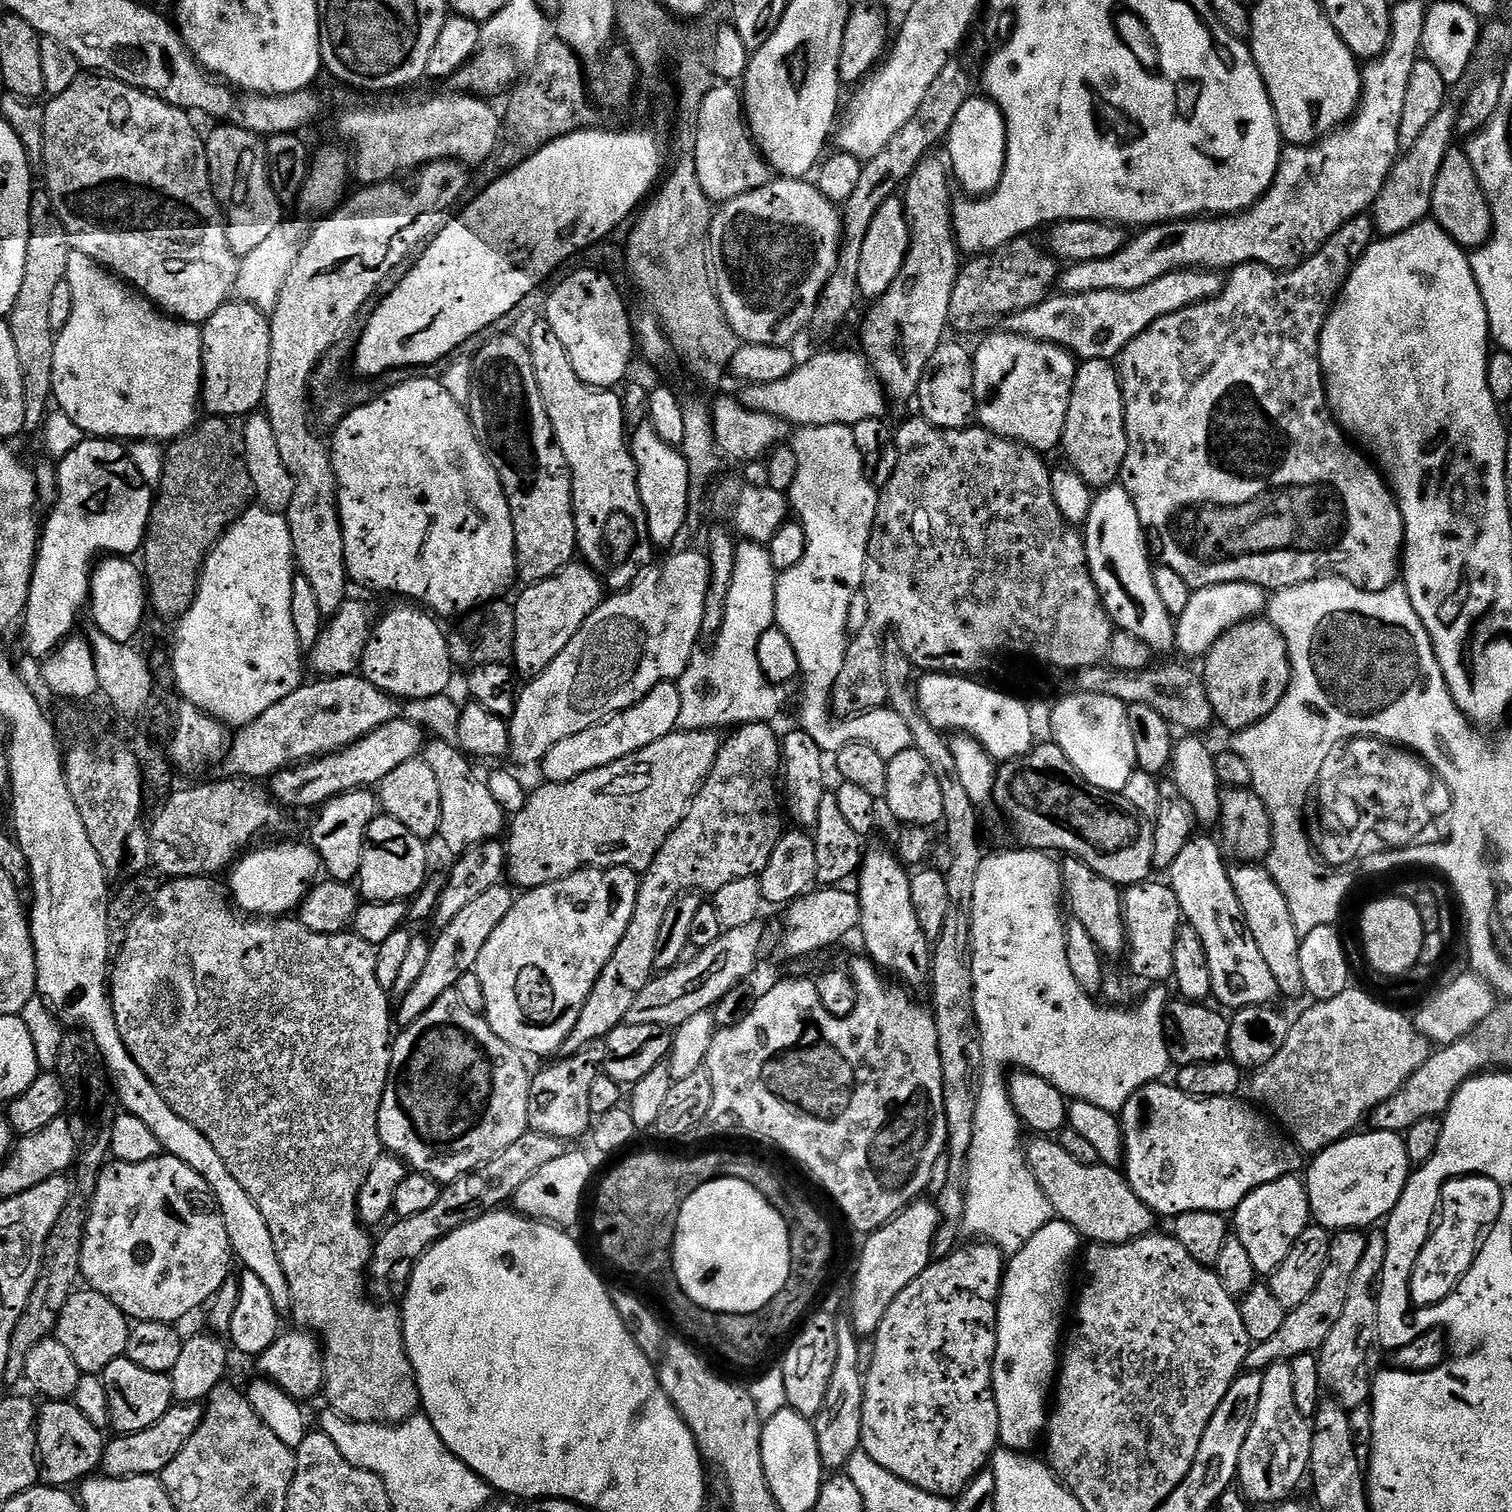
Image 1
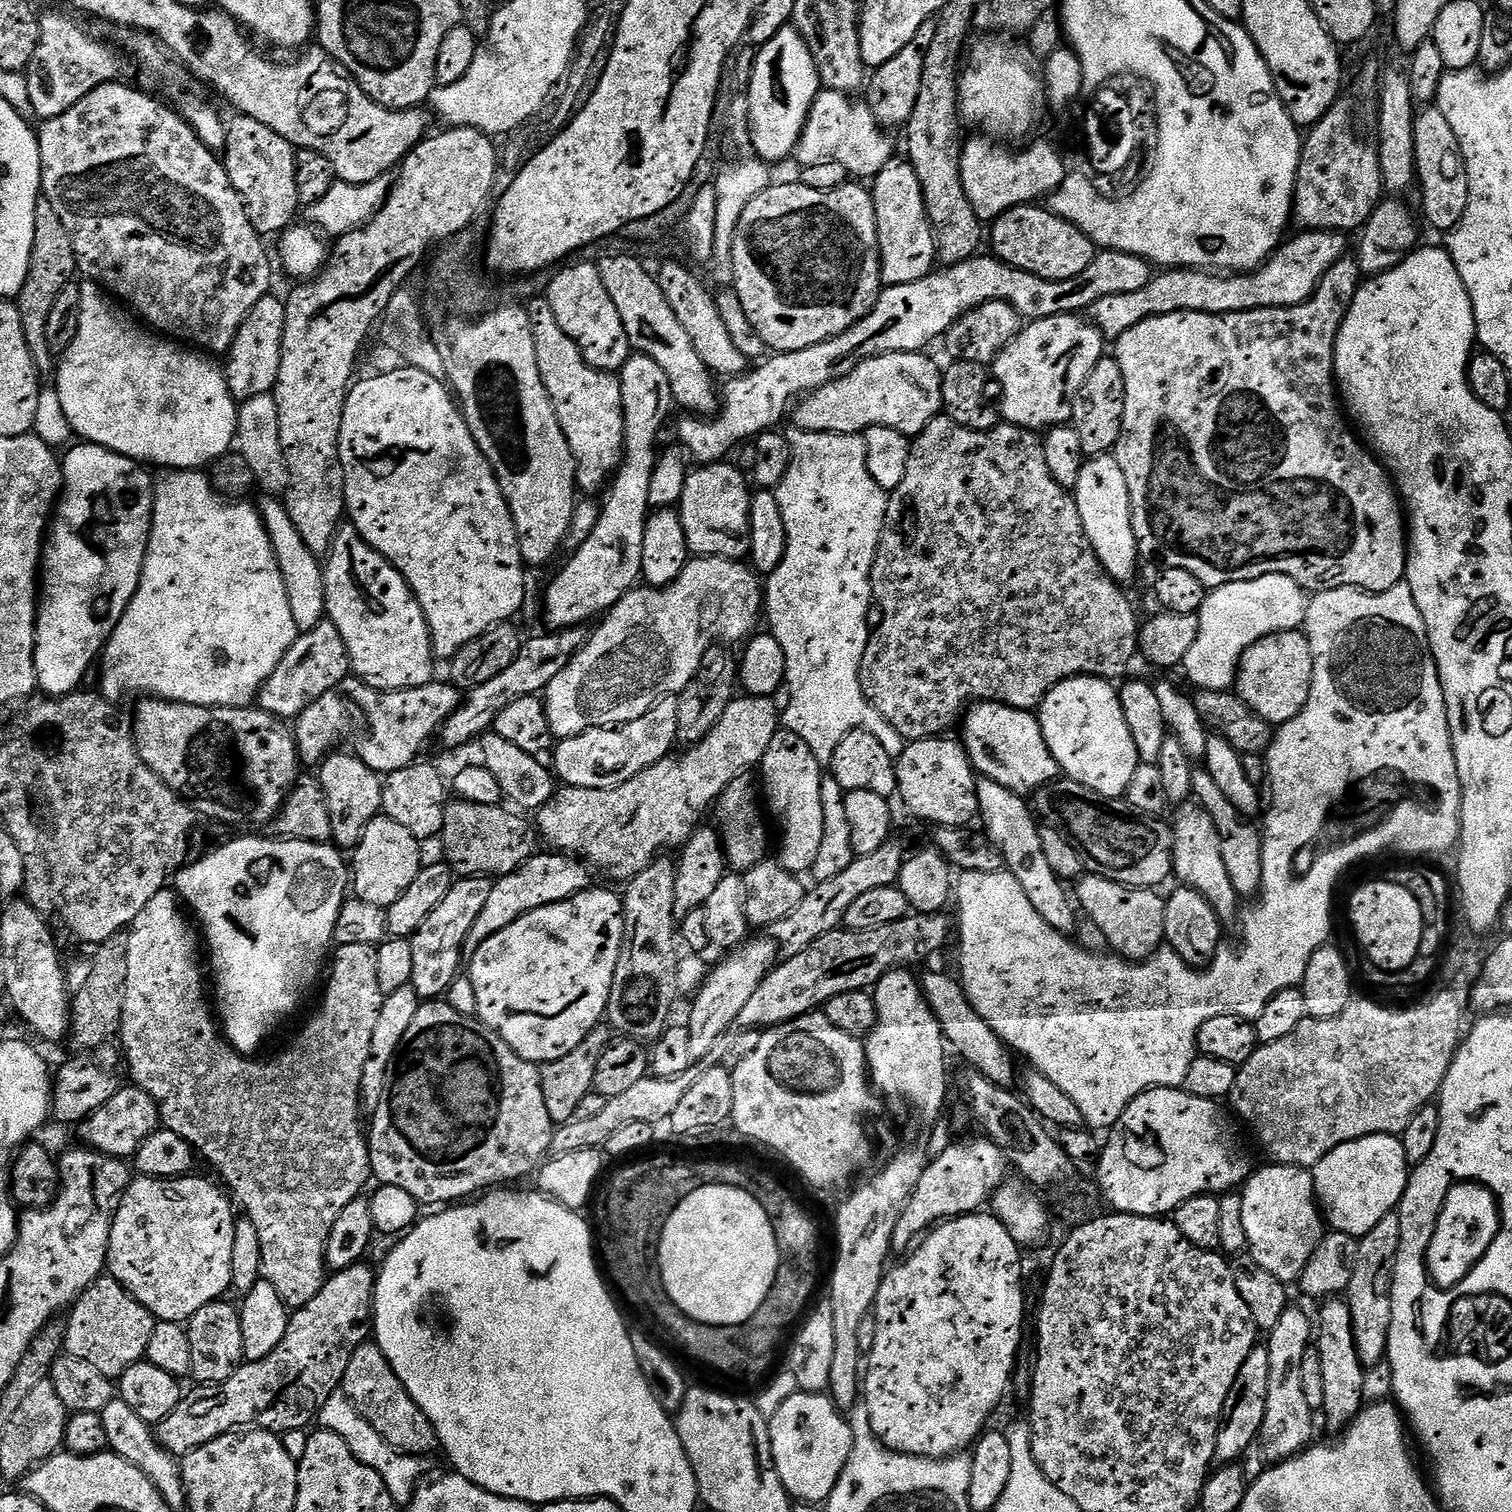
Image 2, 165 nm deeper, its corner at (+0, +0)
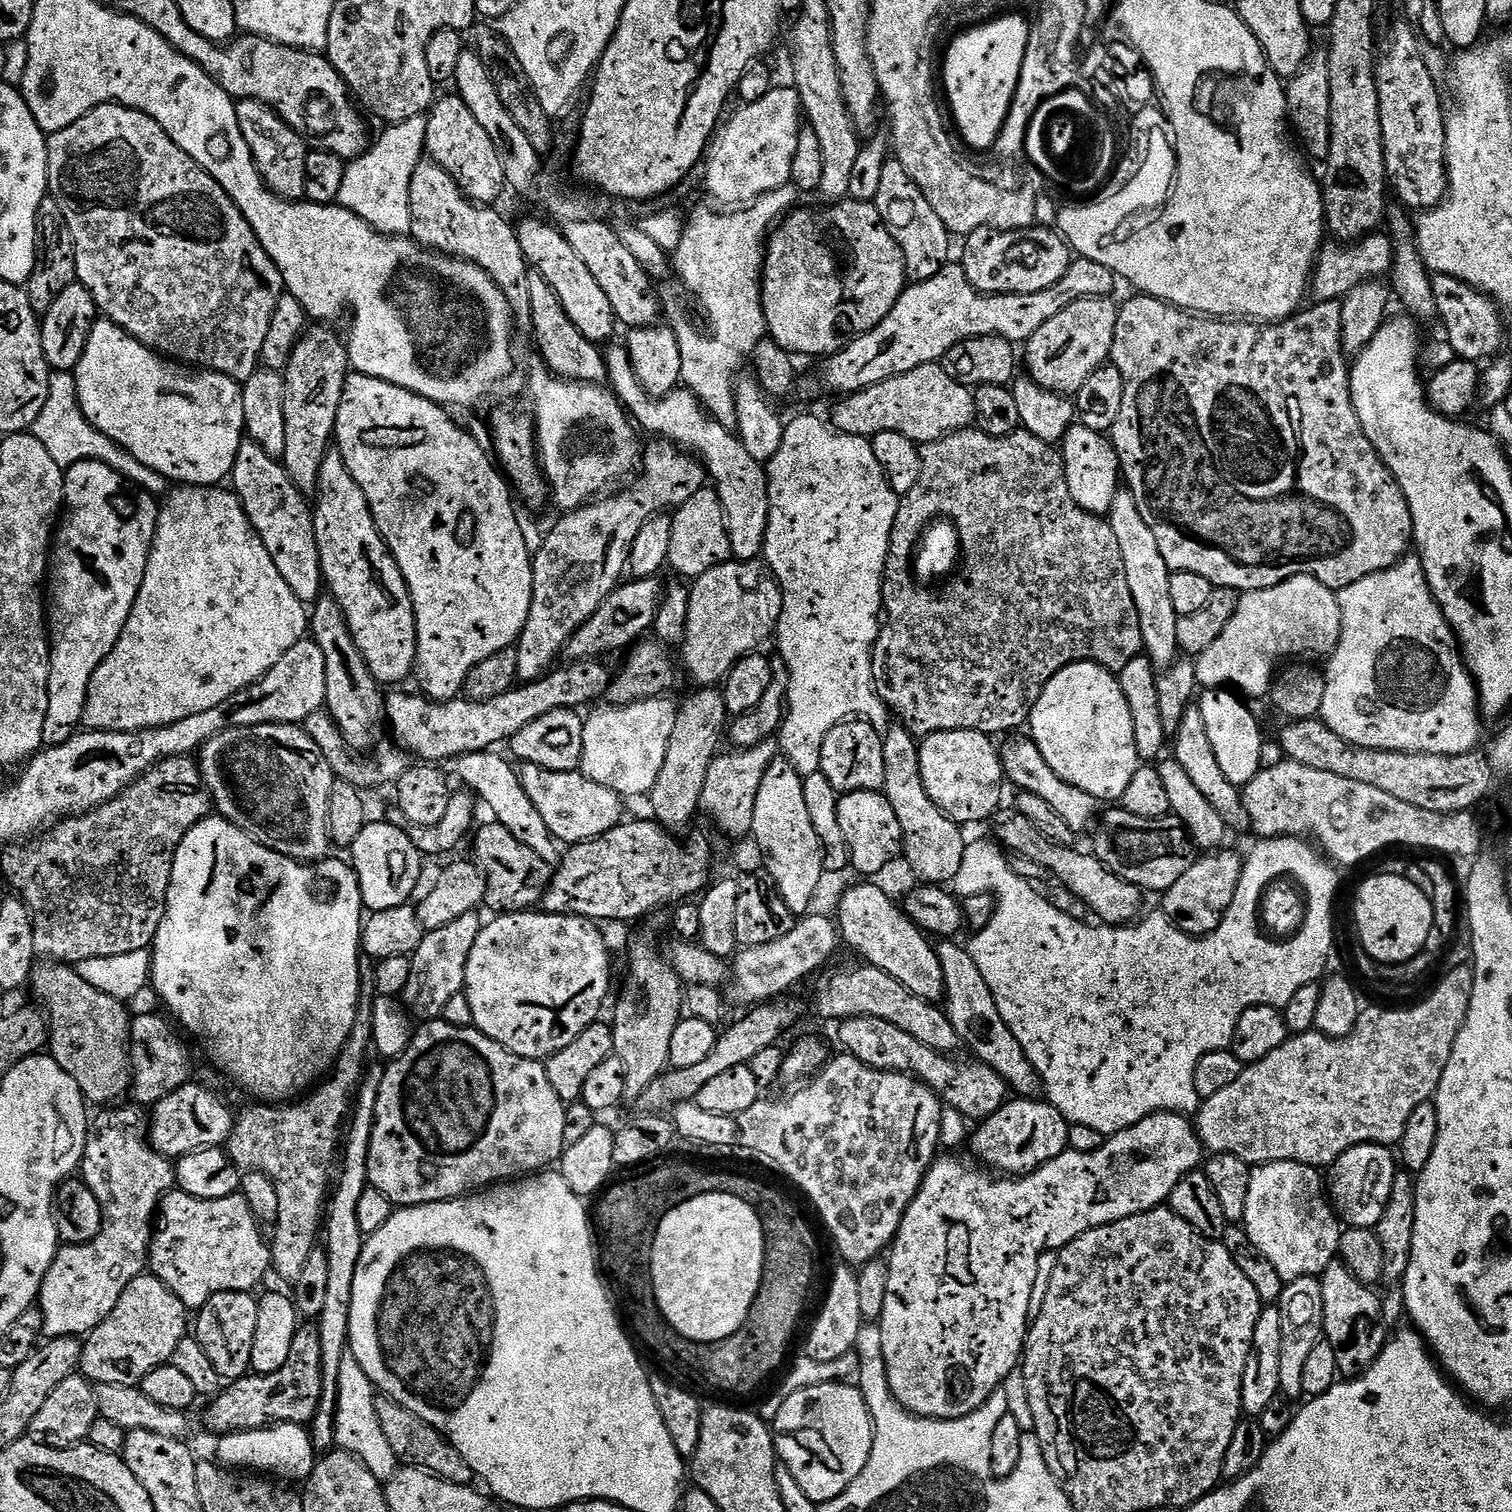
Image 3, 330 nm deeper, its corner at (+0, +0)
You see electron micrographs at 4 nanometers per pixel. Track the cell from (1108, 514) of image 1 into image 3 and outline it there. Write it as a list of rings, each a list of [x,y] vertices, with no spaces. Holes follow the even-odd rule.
[[[1077,422],[1064,435],[1062,455],[1066,482],[1074,502],[1078,506],[1082,506],[1082,510],[1093,512],[1095,516],[1107,514],[1122,484],[1120,459],[1111,439],[1105,433],[1095,432],[1087,428],[1085,424]]]

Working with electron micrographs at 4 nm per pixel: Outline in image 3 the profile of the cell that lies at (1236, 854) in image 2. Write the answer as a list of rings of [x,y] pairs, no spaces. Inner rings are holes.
[[[1199,706],[1188,708],[1182,714],[1182,726],[1178,726],[1176,735],[1171,737],[1170,752],[1178,762],[1178,766],[1186,770],[1186,775],[1193,780],[1194,786],[1198,786],[1198,791],[1210,801],[1210,806],[1218,810],[1225,829],[1242,828],[1244,830],[1248,828],[1243,791],[1236,788],[1234,782],[1229,782],[1225,772],[1218,767],[1218,758],[1210,746],[1210,738],[1206,735],[1206,722],[1202,719],[1202,710]]]

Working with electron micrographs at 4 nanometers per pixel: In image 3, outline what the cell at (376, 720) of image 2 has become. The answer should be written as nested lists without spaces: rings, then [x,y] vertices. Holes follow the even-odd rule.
[[[599,659],[573,660],[565,665],[565,668],[553,667],[537,680],[521,683],[493,700],[457,698],[437,702],[423,694],[411,696],[408,692],[396,692],[400,690],[389,691],[384,701],[384,714],[387,727],[388,724],[392,727],[391,739],[415,759],[417,756],[417,761],[452,762],[467,752],[487,752],[494,742],[511,741],[522,726],[530,726],[534,718],[542,718],[542,714],[550,714],[550,710],[580,710],[583,704],[599,696],[601,699],[607,693],[610,671],[604,662]]]

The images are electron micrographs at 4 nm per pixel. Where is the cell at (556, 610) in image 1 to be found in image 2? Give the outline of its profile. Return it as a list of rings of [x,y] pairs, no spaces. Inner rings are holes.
[[[633,354],[618,369],[618,375],[624,411],[624,454],[619,468],[607,485],[608,501],[599,505],[600,517],[590,538],[586,538],[586,542],[582,542],[582,546],[571,553],[572,557],[565,562],[560,573],[549,582],[548,589],[544,592],[544,620],[548,623],[547,627],[552,630],[579,628],[587,625],[587,620],[595,621],[615,606],[631,588],[637,587],[641,579],[642,538],[646,534],[646,522],[650,515],[650,474],[654,474],[654,466],[658,459],[656,439],[668,420],[668,411],[674,408],[674,401],[670,381],[666,379],[662,366],[654,362],[654,358]]]

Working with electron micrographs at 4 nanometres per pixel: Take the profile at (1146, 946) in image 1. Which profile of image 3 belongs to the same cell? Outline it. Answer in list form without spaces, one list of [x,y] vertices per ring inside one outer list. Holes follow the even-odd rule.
[[[1015,810],[997,812],[994,817],[995,824],[997,836],[995,839],[1001,849],[1009,848],[1012,851],[1009,853],[1013,857],[1029,859],[1052,870],[1055,879],[1059,883],[1064,883],[1080,899],[1077,901],[1087,908],[1093,917],[1097,916],[1095,917],[1097,921],[1108,926],[1123,926],[1133,923],[1141,915],[1140,907],[1146,899],[1145,893],[1138,886],[1118,878],[1118,874],[1111,872],[1097,856],[1092,855],[1091,851],[1079,852],[1079,847],[1067,848],[1056,844],[1050,838],[1046,838],[1042,830],[1037,830],[1023,814]]]

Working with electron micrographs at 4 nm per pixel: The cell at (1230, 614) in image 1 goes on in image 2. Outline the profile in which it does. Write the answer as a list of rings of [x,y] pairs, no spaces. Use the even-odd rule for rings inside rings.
[[[1266,574],[1262,578],[1254,578],[1246,582],[1230,582],[1223,584],[1217,588],[1211,589],[1205,595],[1202,606],[1198,613],[1198,638],[1194,638],[1194,646],[1190,646],[1190,650],[1186,653],[1186,658],[1182,665],[1182,672],[1188,675],[1188,680],[1192,684],[1197,684],[1195,687],[1200,690],[1214,690],[1215,692],[1229,691],[1236,683],[1237,668],[1240,665],[1240,660],[1243,658],[1244,652],[1248,647],[1254,645],[1266,635],[1273,635],[1275,632],[1294,631],[1299,629],[1304,623],[1304,614],[1308,609],[1309,597],[1306,595],[1305,589],[1298,586],[1298,582],[1294,582],[1294,578],[1286,578],[1282,574]]]

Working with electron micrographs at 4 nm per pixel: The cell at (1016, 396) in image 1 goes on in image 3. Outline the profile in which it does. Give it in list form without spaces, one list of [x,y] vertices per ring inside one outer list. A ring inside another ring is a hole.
[[[1099,296],[1086,298],[1066,306],[1062,314],[1054,314],[1023,345],[1022,360],[1028,363],[1027,375],[1038,386],[1051,392],[1075,394],[1094,370],[1104,367],[1112,355],[1114,326],[1116,325],[1117,301]]]

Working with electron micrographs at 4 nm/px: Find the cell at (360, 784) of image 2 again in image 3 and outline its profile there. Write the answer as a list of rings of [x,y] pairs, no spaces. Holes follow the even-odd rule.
[[[331,594],[321,595],[320,599],[311,605],[310,636],[318,646],[322,646],[322,655],[326,658],[326,698],[324,699],[326,711],[334,718],[342,738],[348,743],[348,747],[352,749],[353,753],[364,754],[375,749],[382,740],[380,724],[382,728],[382,721],[385,719],[384,701],[386,696],[382,691],[382,685],[374,678],[374,674],[370,674],[370,666],[366,666],[366,660],[362,658],[362,654],[350,634],[350,626],[346,622],[346,614],[342,614],[342,606],[338,606],[338,602]]]

